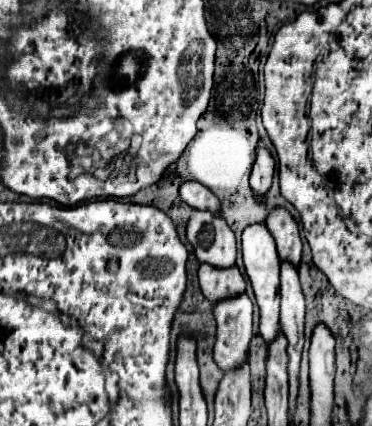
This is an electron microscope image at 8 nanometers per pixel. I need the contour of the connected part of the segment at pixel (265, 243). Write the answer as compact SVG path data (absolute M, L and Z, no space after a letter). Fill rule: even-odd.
M261 222L249 224L243 234L241 234L241 244L243 244L243 260L245 260L245 272L253 284L253 292L257 298L257 304L261 308L261 336L265 342L273 342L277 334L277 324L279 324L279 254L273 242L273 234L269 234L269 228Z

